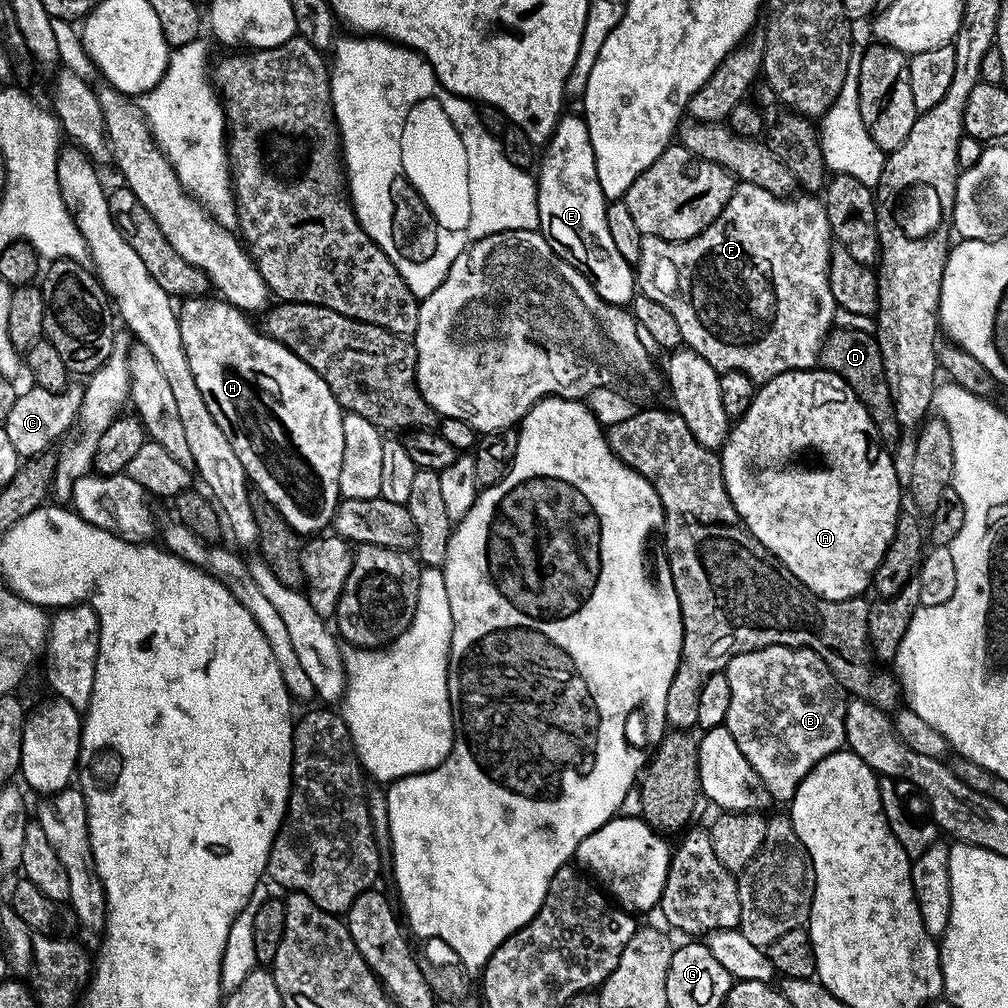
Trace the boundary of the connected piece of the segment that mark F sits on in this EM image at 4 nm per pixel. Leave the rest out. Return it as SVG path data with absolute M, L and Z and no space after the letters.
M737 183L730 202L726 202L722 214L718 214L718 218L714 218L714 222L710 222L710 226L706 226L702 234L689 240L663 240L657 236L644 237L640 260L634 266L639 295L654 298L654 302L662 302L662 306L666 306L666 310L674 314L674 319L678 322L678 330L682 330L683 343L692 351L702 354L702 358L706 358L706 362L710 362L710 366L714 366L714 370L718 373L741 372L751 380L763 382L772 380L783 372L803 372L817 367L821 343L824 337L832 331L838 311L828 277L828 267L832 265L834 241L830 222L826 218L823 199L812 194L799 195L785 198L770 194L770 190L762 190L762 186Z

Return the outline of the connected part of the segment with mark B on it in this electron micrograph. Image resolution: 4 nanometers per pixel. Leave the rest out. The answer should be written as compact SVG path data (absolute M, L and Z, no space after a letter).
M766 646L750 650L746 654L738 654L738 658L728 663L726 673L730 682L730 708L724 724L730 734L734 734L738 750L746 754L746 762L750 762L758 778L762 778L773 801L791 801L802 778L806 778L806 774L810 774L810 770L822 762L822 758L845 747L849 693L845 692L824 659L809 648Z

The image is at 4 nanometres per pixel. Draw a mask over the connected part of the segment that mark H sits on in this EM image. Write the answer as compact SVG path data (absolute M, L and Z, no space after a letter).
M188 298L178 308L182 346L186 350L186 362L190 362L190 374L194 374L194 383L198 385L198 391L202 394L202 402L206 402L206 410L210 410L214 422L218 422L222 434L226 434L226 442L230 442L234 454L238 454L238 462L242 462L244 473L248 475L255 491L260 492L270 502L274 502L274 506L278 506L278 514L282 514L282 518L286 518L286 522L290 522L290 526L299 532L301 537L308 538L313 534L323 533L331 525L336 507L340 505L342 499L338 486L338 474L342 470L342 450L344 449L342 422L345 413L342 411L340 403L334 398L330 386L326 386L323 378L310 366L306 366L306 362L302 362L302 358L298 358L290 349L282 346L274 338L264 335L257 325L255 328L248 321L251 319L245 313L228 303L227 300L223 298L212 299Z

